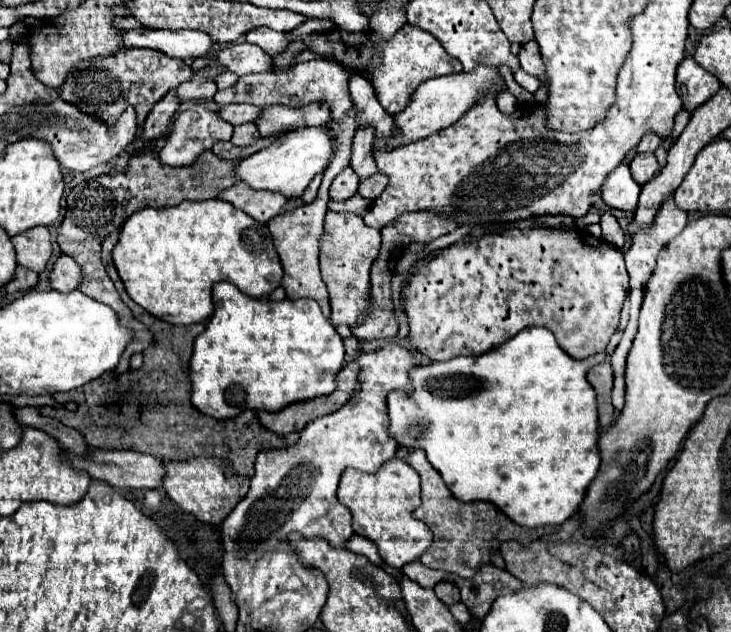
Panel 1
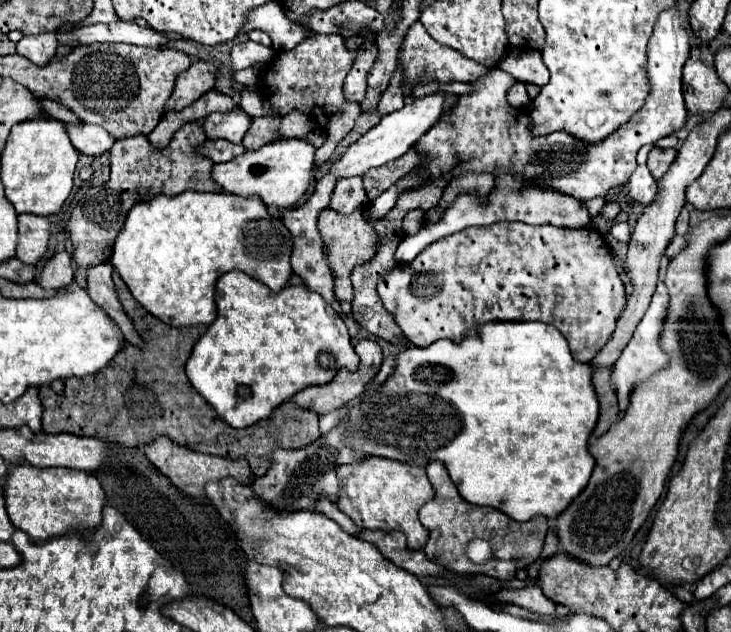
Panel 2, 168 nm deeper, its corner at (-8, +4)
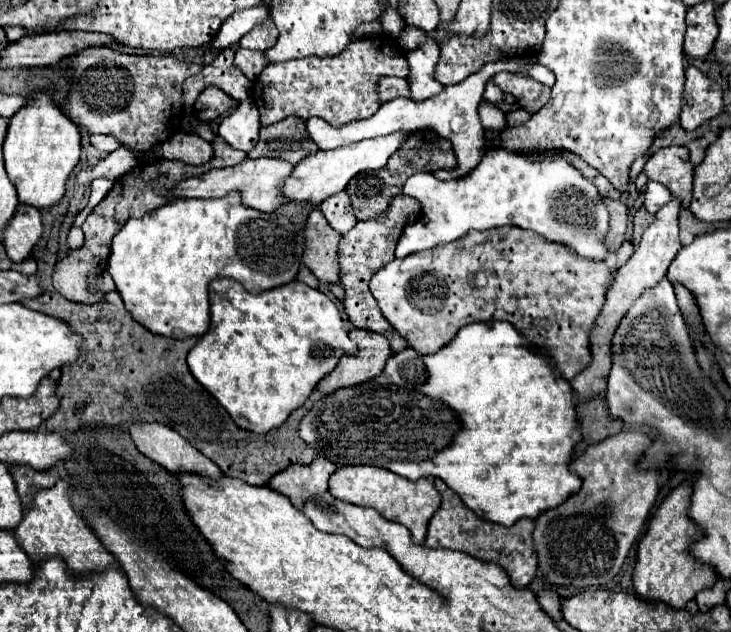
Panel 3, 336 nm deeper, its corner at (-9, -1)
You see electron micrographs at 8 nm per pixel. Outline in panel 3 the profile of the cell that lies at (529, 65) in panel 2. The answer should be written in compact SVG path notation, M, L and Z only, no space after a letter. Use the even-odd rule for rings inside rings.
M518 58L496 60L496 62L484 64L480 68L480 72L474 72L464 82L460 82L456 86L446 86L440 96L432 96L430 100L414 102L414 100L408 100L408 98L400 96L400 98L394 98L394 100L382 104L374 116L370 116L366 120L350 122L344 128L334 128L328 122L324 122L322 118L310 118L306 122L306 128L308 128L308 134L310 134L312 142L320 150L332 150L332 148L338 148L338 146L360 142L362 138L376 138L376 136L390 134L390 132L396 132L396 130L410 130L410 132L414 132L414 130L432 130L438 136L452 142L456 158L458 158L458 164L456 164L454 170L436 170L434 176L438 180L462 178L472 168L476 168L476 164L484 156L484 128L482 128L480 118L478 118L478 102L482 98L482 88L486 86L488 78L498 74L498 72L512 72L512 74L520 74L520 76L530 76L530 78L534 78L534 80L546 84L546 86L554 84L554 74L542 64L530 64L530 62L522 62Z

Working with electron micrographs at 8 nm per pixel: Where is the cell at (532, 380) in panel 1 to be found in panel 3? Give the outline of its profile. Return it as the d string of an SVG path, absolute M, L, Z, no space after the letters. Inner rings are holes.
M468 324L460 328L456 338L448 346L440 348L436 354L422 356L414 352L414 348L406 348L404 352L392 354L386 362L384 372L376 376L374 380L358 384L354 388L342 388L340 392L332 396L316 400L308 416L300 424L300 436L304 442L314 444L320 450L320 454L330 458L334 464L338 462L340 466L372 464L372 466L396 472L408 480L442 478L448 484L448 488L452 488L472 512L476 512L484 520L490 520L502 526L512 526L520 518L534 520L540 512L560 506L572 492L580 490L580 478L570 470L572 450L582 440L580 418L576 414L576 396L572 396L572 386L564 378L556 376L552 368L548 368L548 360L544 360L544 356L536 356L536 352L528 348L528 340L524 340L524 336L520 336L520 332L512 328L512 324Z

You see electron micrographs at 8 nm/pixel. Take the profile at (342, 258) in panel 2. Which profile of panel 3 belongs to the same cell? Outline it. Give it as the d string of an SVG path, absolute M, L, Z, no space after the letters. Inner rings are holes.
M314 208L314 212L308 216L306 228L306 250L304 250L304 264L314 272L314 276L324 284L336 284L340 282L340 264L338 264L338 242L342 238L340 232L336 232L324 214Z

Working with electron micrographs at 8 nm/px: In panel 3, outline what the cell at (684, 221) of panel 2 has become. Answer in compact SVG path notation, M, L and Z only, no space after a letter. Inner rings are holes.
M668 146L658 150L646 162L644 172L650 180L656 180L662 186L666 186L674 196L680 196L682 207L689 209L692 200L694 166L688 158L688 148Z

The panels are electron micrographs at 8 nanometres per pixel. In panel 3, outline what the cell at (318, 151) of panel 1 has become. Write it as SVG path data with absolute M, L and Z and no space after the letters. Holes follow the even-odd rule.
M246 158L232 168L214 168L202 176L184 180L182 184L178 184L174 188L174 196L176 198L222 198L222 196L238 190L242 194L242 202L246 206L256 208L260 212L276 212L280 206L284 206L288 202L286 196L280 194L280 182L284 182L288 178L288 174L292 174L292 166L294 164L288 164L288 160Z

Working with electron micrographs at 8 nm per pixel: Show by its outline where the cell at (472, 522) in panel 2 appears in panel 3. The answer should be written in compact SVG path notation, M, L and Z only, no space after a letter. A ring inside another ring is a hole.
M440 478L434 480L434 486L442 496L442 504L434 512L434 516L428 524L428 534L426 534L424 544L428 548L450 548L450 550L466 552L468 556L482 560L482 562L494 562L506 570L514 588L526 588L534 580L536 566L538 566L536 548L532 544L534 520L522 518L510 528L496 524L496 522L488 522L488 520L476 516L470 508L466 508L464 502L460 500L460 496L456 496L456 492L452 492Z

